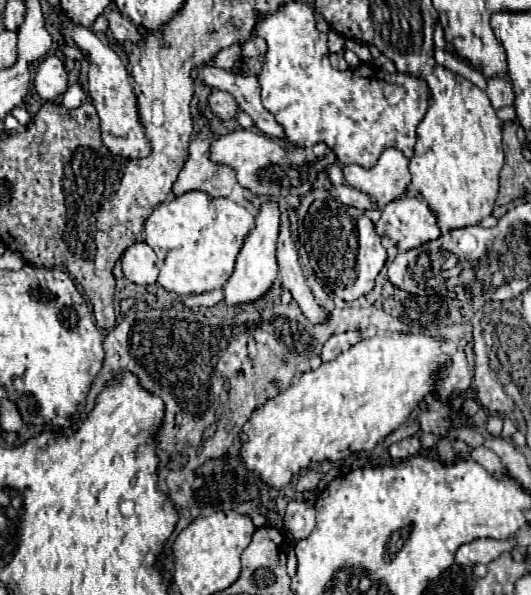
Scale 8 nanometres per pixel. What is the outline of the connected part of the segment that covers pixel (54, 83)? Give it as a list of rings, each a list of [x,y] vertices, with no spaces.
[[[46,56],[38,70],[36,70],[36,78],[34,78],[34,86],[40,94],[40,98],[44,100],[56,100],[58,96],[62,96],[68,88],[68,74],[64,70],[64,64],[58,56]]]

